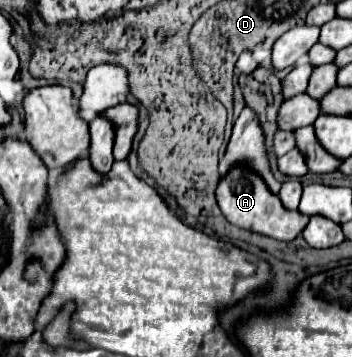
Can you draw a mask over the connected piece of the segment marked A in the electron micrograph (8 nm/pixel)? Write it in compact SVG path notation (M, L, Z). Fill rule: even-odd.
M237 164L231 170L227 170L219 178L215 194L217 194L219 208L223 210L225 218L231 224L271 236L275 240L285 240L285 242L293 240L297 234L301 234L301 230L309 222L309 216L301 214L299 210L285 210L285 206L281 206L281 200L277 198L277 194L273 194L265 186L265 180L259 174L255 174L253 170L249 170L249 166L245 166L245 164Z

